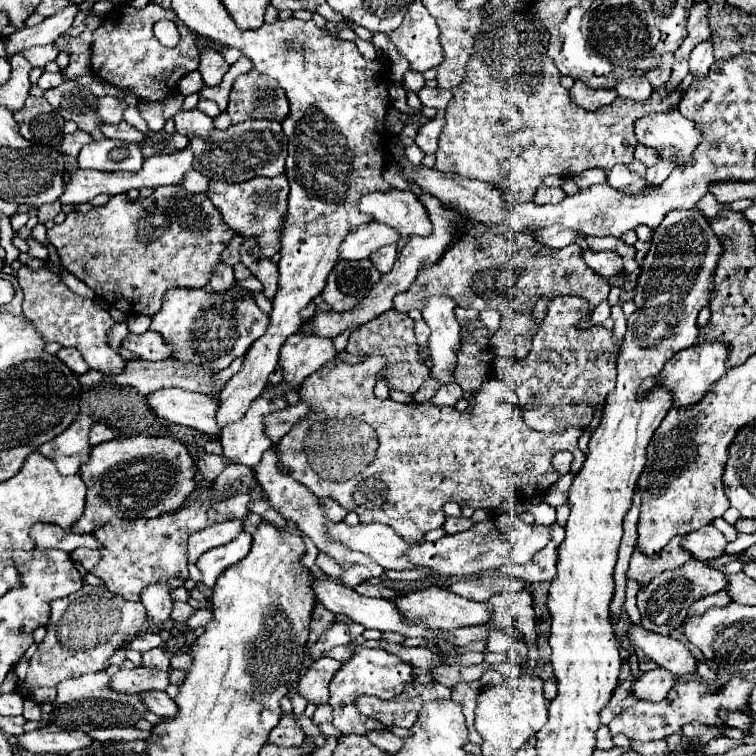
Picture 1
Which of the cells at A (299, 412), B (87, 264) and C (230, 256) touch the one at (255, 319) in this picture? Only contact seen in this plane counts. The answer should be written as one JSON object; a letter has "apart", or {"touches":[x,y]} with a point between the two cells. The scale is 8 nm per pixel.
{"A":"apart","B":{"touches":[176,288]},"C":"apart"}

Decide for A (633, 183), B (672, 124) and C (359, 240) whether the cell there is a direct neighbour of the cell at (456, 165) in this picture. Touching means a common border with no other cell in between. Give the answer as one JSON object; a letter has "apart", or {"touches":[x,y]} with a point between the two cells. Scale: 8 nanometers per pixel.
{"A":{"touches":[616,164]},"B":{"touches":[644,116]},"C":"apart"}

